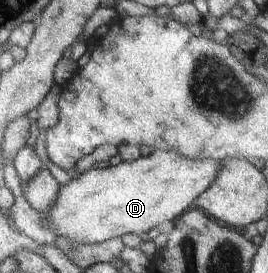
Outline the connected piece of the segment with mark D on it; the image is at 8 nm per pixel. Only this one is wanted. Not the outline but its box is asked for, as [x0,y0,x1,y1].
[42,149,223,245]

